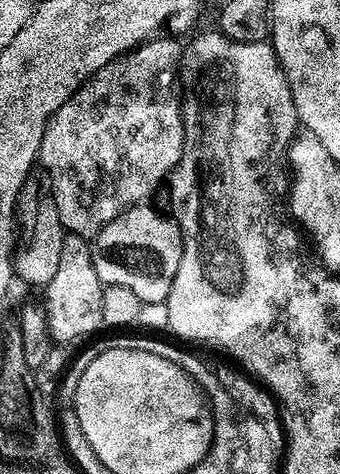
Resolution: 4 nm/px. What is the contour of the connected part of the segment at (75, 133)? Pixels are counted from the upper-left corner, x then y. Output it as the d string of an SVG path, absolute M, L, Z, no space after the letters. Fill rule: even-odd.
M160 37L149 39L142 45L137 45L131 53L125 53L122 57L116 57L106 67L102 67L89 81L85 81L74 95L54 111L54 115L46 123L46 131L42 135L40 144L39 168L47 173L52 184L54 203L58 207L58 219L63 223L65 230L79 237L94 239L120 213L125 213L131 205L139 205L149 200L148 196L160 185L160 180L167 178L172 170L180 162L180 156L184 150L184 116L180 113L181 94L178 92L178 74L180 72L180 58L182 56L181 42L176 42L172 37Z

